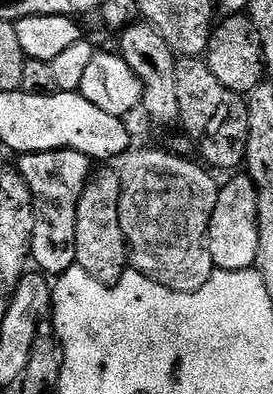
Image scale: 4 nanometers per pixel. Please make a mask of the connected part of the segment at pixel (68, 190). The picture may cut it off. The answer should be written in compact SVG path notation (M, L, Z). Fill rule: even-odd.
M58 149L44 153L24 153L18 161L19 174L23 176L25 183L29 183L29 191L33 191L35 204L35 226L31 248L34 268L44 275L58 275L76 268L77 207L83 194L83 187L93 173L91 158L81 155L81 151Z

